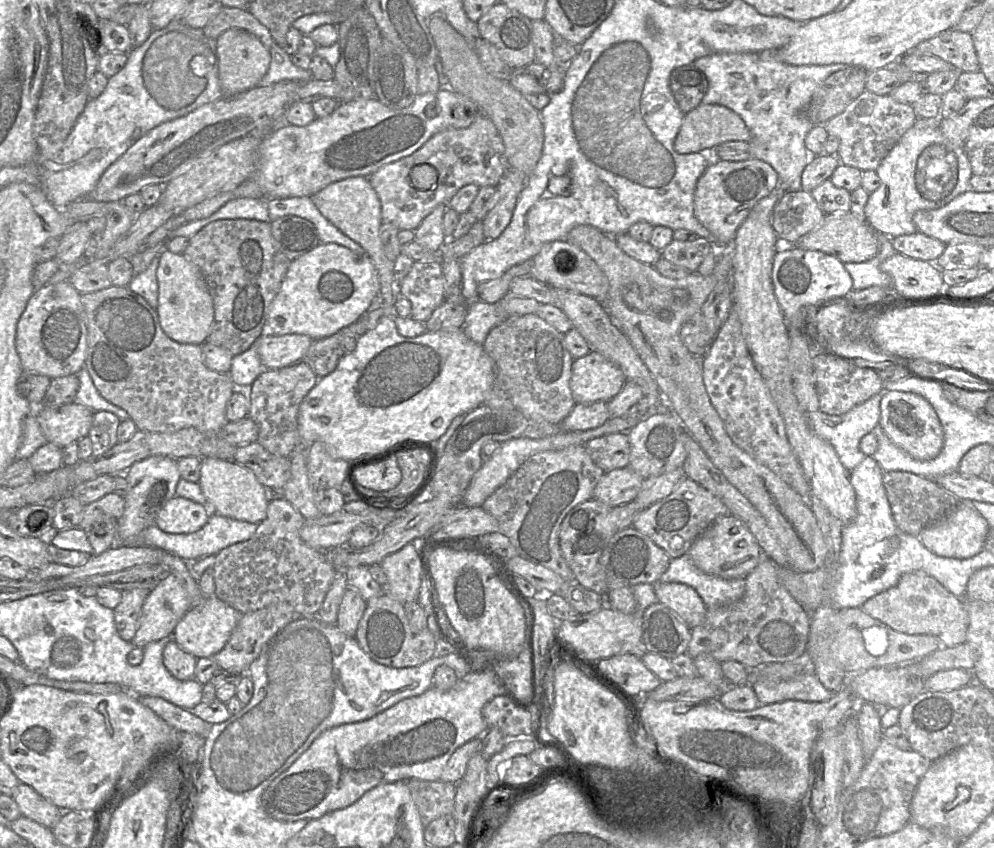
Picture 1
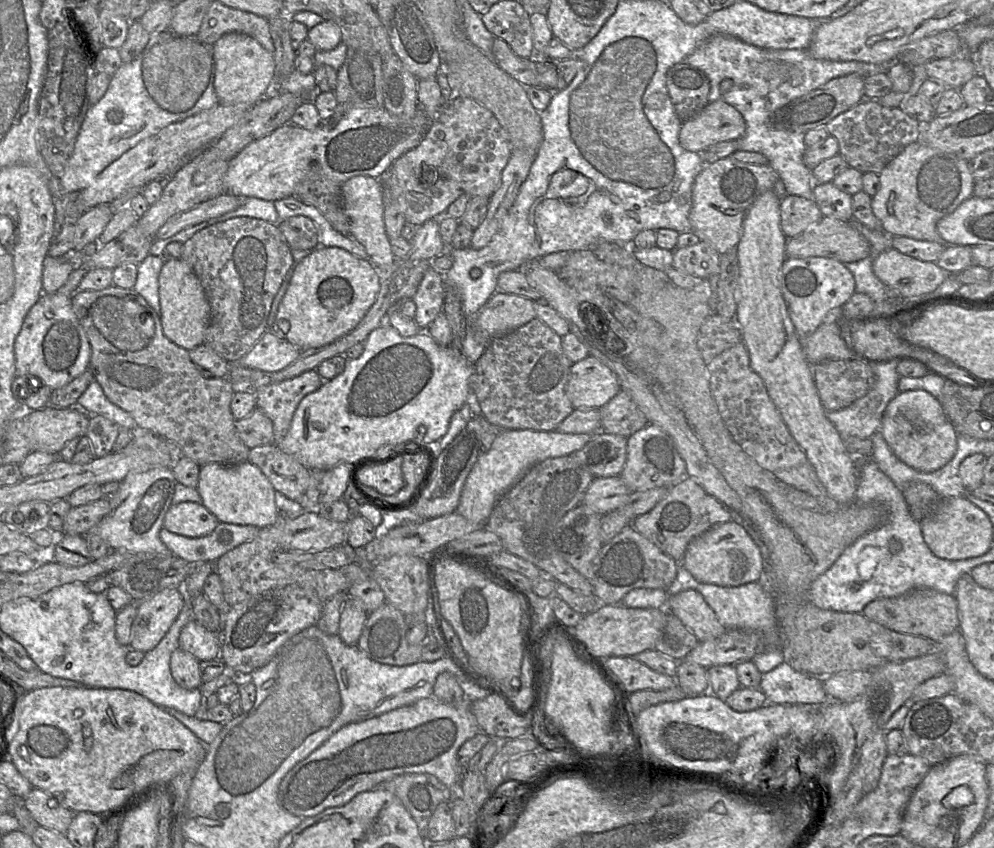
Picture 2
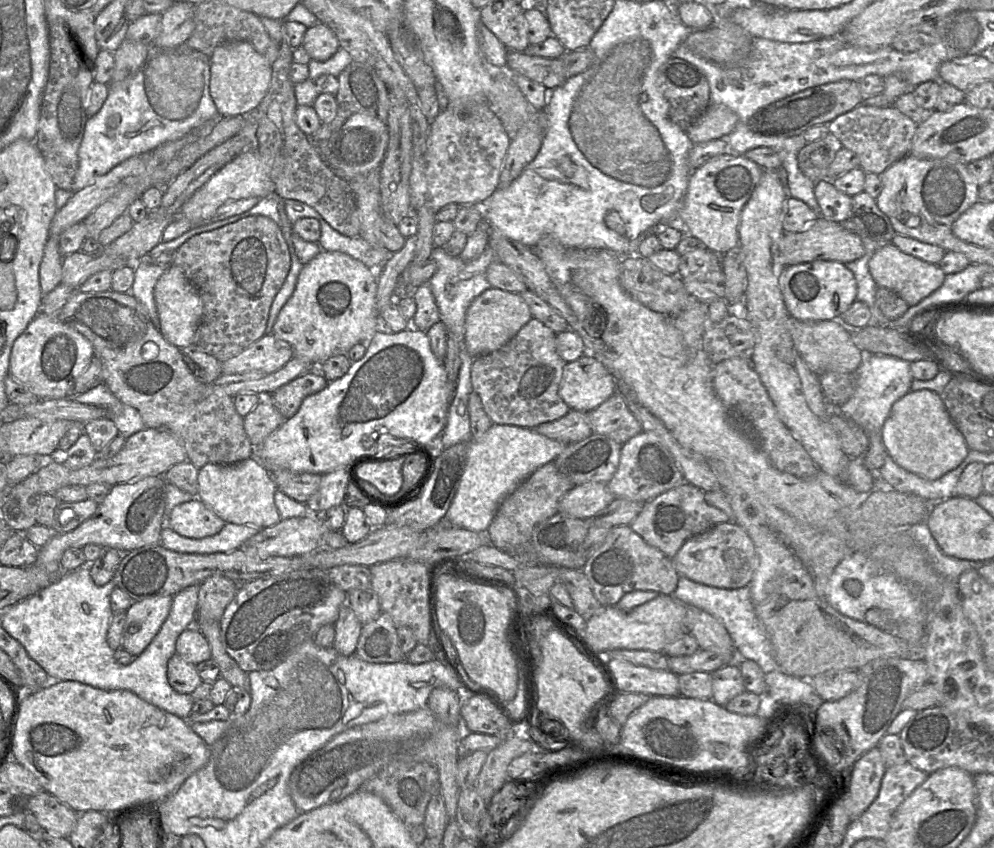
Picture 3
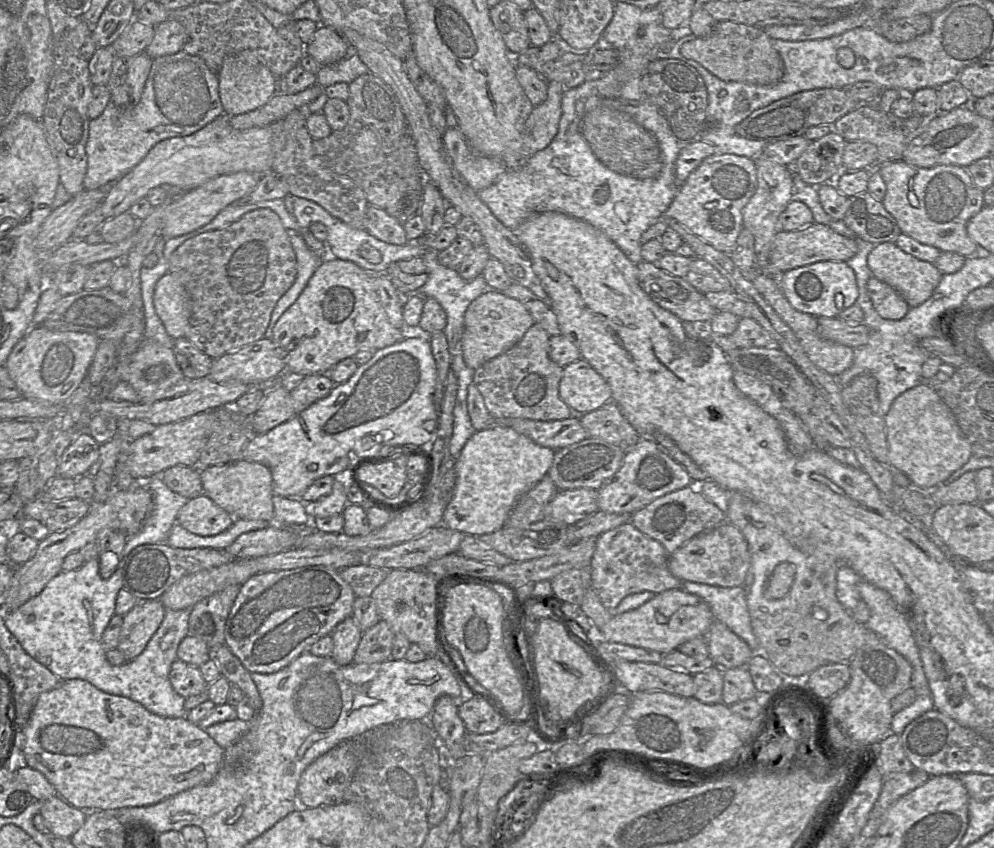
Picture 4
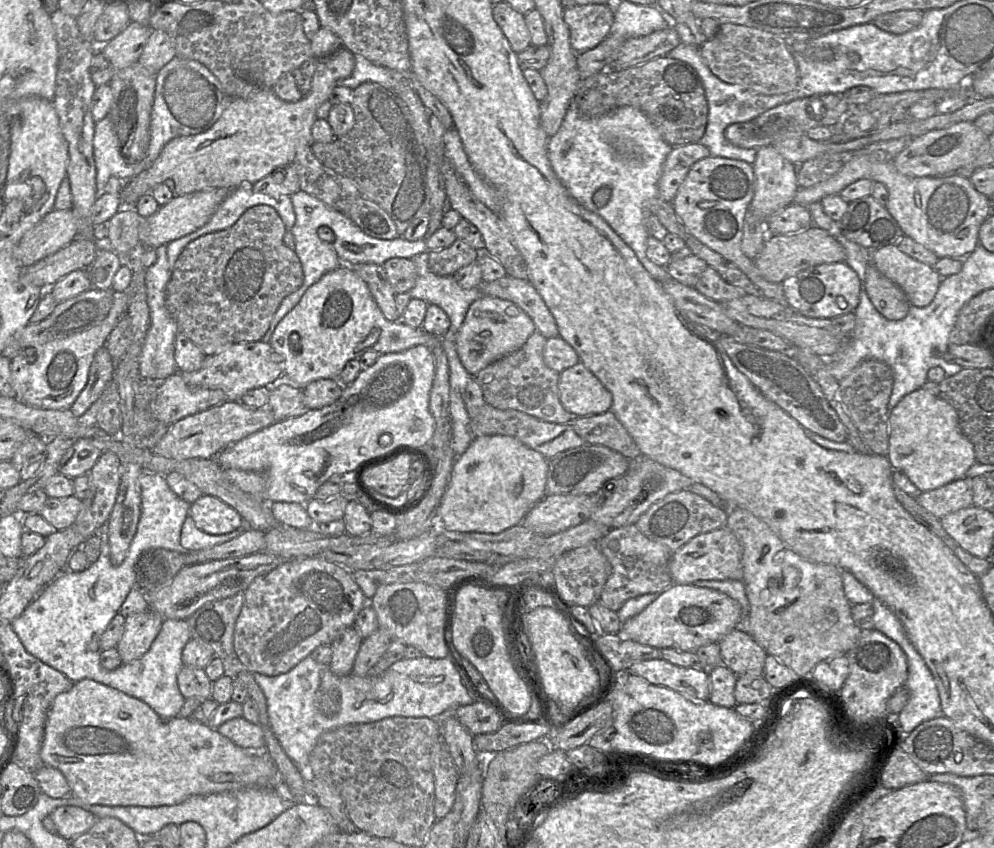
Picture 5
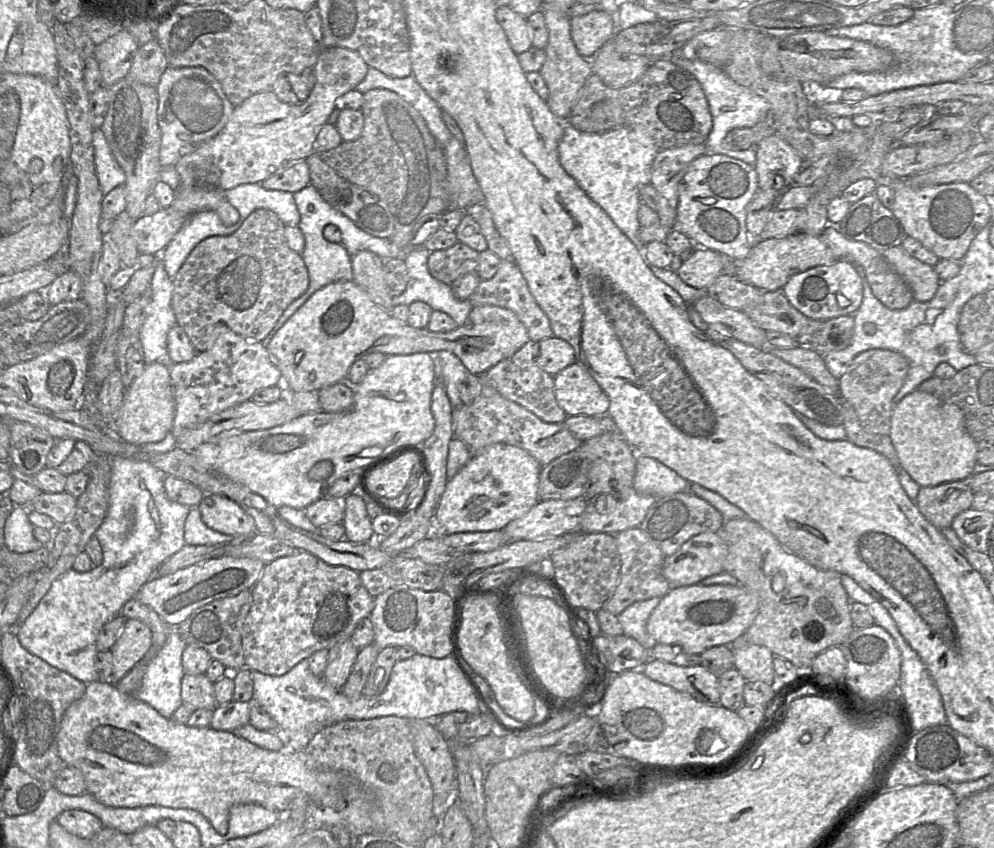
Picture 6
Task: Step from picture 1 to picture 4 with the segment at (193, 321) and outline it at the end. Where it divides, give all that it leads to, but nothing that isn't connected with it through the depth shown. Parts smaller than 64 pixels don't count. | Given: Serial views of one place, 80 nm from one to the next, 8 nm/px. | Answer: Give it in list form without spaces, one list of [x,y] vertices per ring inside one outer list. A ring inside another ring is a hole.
[[[169,271],[157,281],[153,303],[168,335],[174,340],[185,337],[191,302],[186,290]]]

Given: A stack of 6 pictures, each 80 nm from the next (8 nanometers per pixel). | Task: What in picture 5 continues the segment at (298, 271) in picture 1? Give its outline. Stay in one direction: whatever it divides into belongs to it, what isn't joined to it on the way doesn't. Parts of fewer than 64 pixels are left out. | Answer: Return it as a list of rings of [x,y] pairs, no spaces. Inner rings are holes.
[[[341,265],[321,277],[303,294],[299,303],[278,323],[270,339],[273,351],[283,357],[283,373],[299,388],[318,379],[338,378],[345,364],[367,351],[380,354],[401,352],[417,345],[433,347],[441,337],[435,337],[422,327],[412,328],[401,320],[388,321],[378,307],[367,284],[349,265]]]

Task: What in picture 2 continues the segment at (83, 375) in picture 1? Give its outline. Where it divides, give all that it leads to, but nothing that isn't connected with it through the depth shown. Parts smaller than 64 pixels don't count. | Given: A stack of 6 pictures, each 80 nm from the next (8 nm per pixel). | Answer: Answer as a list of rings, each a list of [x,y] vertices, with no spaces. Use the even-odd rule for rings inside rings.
[[[96,380],[92,381],[83,394],[77,399],[76,407],[88,415],[100,415],[117,424],[120,428],[137,433],[134,418],[127,411],[110,402]]]

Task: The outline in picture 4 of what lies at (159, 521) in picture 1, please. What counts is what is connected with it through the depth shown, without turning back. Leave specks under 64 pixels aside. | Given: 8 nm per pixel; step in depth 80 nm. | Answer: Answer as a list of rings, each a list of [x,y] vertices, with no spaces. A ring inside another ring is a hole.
[[[202,494],[181,507],[176,523],[200,536],[214,536],[228,529],[235,521],[228,512]]]

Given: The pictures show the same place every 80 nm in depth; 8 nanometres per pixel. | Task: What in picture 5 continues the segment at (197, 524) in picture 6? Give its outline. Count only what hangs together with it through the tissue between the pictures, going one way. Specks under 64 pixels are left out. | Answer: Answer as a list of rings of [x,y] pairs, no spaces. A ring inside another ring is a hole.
[[[188,514],[181,528],[180,545],[184,551],[198,551],[228,542],[246,530],[253,529],[249,529],[246,523],[230,533],[221,535],[207,534],[195,526],[193,519]]]

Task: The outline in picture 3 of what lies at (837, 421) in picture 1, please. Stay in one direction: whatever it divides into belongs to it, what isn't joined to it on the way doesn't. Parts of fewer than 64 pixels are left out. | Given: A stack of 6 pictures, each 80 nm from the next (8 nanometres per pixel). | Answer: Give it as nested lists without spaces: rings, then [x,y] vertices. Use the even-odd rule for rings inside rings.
[[[862,352],[861,363],[854,371],[854,379],[852,396],[841,406],[832,408],[831,412],[851,419],[865,433],[880,433],[893,403],[910,391],[914,378],[910,362],[892,356]]]

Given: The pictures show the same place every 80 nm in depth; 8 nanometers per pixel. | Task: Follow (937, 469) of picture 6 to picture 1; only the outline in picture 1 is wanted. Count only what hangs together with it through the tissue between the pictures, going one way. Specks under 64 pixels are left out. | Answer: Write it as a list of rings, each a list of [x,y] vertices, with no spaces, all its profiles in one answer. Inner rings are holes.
[[[885,391],[880,403],[880,427],[891,441],[913,458],[935,458],[943,446],[943,428],[932,405],[921,395],[903,391]]]

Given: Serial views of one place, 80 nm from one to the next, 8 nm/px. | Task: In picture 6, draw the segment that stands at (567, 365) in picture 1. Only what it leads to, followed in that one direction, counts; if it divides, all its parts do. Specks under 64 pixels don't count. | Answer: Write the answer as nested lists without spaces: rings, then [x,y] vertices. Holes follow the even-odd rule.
[[[529,340],[512,356],[500,361],[486,372],[487,382],[504,398],[526,408],[544,422],[563,423],[568,415],[558,405],[554,393],[554,376],[537,365],[539,342]]]

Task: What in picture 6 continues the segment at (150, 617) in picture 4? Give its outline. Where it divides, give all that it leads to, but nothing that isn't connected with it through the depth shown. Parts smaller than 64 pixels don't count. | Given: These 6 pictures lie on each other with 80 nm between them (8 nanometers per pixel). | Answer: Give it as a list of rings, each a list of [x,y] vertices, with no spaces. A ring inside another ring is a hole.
[[[126,619],[119,636],[110,649],[113,672],[109,683],[117,683],[149,653],[152,634],[149,627],[136,619]]]

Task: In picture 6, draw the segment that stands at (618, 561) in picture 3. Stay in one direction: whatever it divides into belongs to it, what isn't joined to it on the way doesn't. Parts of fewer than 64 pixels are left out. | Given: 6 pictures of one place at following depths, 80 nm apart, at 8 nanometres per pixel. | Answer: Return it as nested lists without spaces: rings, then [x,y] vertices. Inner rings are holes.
[[[629,528],[615,534],[617,551],[621,560],[619,583],[602,609],[618,616],[629,605],[653,597],[662,597],[671,586],[662,573],[666,556],[661,549],[639,528]]]

